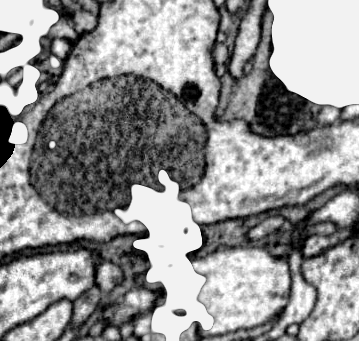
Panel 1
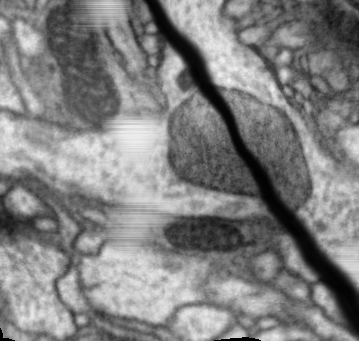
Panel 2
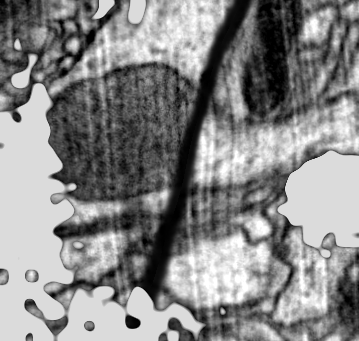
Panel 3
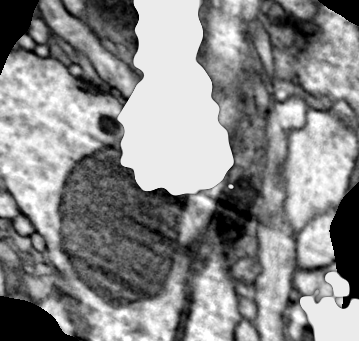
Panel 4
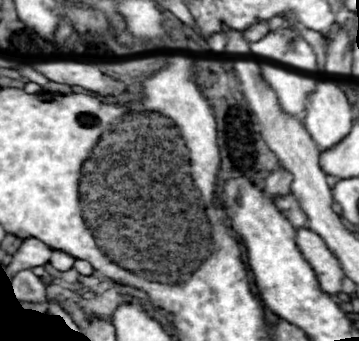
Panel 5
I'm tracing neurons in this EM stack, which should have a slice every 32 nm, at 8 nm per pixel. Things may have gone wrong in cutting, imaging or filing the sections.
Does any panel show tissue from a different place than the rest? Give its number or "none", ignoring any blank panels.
none

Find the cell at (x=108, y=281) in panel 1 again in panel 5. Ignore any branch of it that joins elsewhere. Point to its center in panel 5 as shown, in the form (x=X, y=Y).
(x=279, y=180)

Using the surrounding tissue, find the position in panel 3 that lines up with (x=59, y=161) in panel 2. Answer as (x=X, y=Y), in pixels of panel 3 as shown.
(x=290, y=146)

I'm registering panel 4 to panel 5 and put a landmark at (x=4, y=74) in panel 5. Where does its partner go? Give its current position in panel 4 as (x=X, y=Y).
(x=60, y=43)

